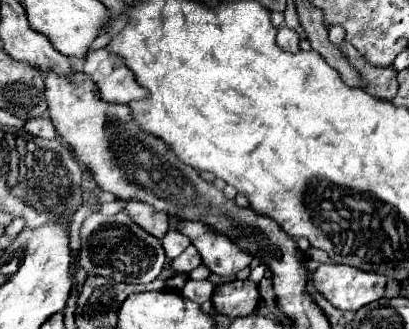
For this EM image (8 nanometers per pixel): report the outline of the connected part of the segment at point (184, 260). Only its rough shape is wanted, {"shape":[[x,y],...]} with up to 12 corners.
{"shape":[[190,245],[170,261],[172,271],[190,273],[202,261]]}

